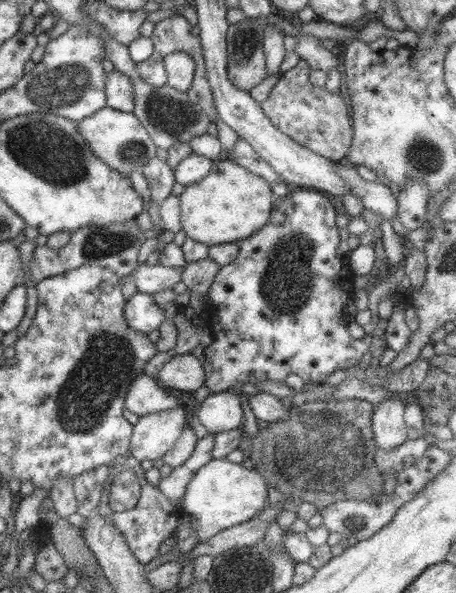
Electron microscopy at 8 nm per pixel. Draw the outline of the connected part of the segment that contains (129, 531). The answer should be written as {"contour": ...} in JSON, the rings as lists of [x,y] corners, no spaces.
{"contour":[[[141,485],[140,496],[132,510],[124,512],[112,512],[107,506],[103,510],[103,517],[111,520],[111,523],[125,538],[129,550],[141,565],[147,565],[150,560],[158,556],[159,544],[176,534],[179,511],[159,493],[157,488],[150,485]]]}

